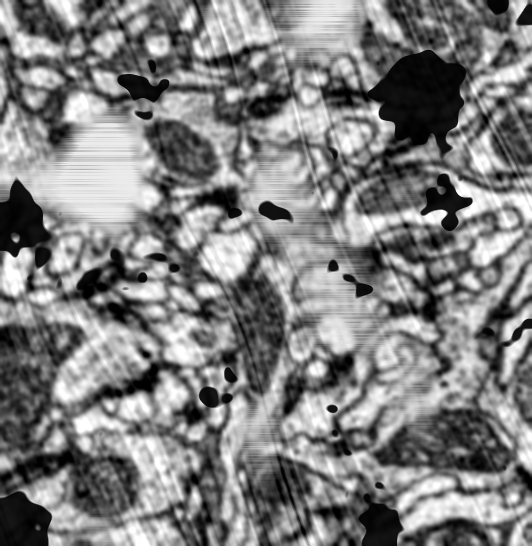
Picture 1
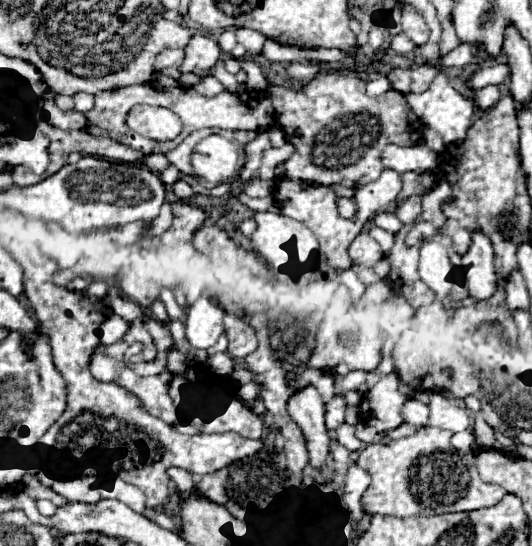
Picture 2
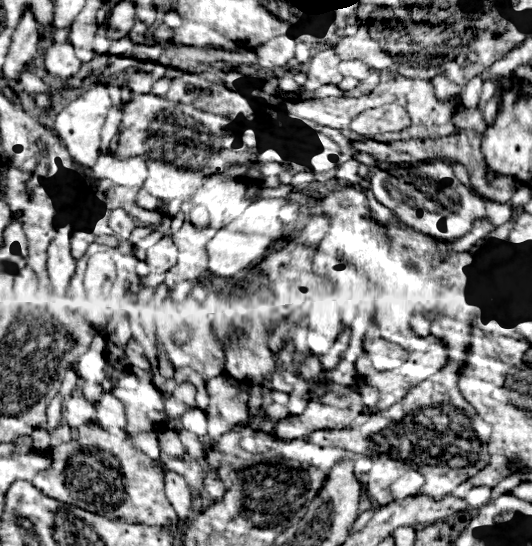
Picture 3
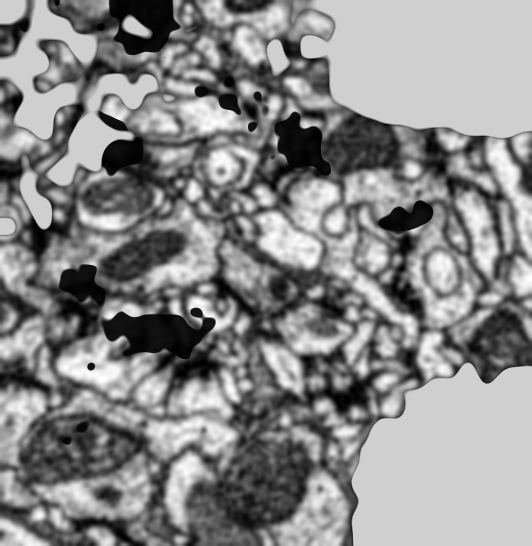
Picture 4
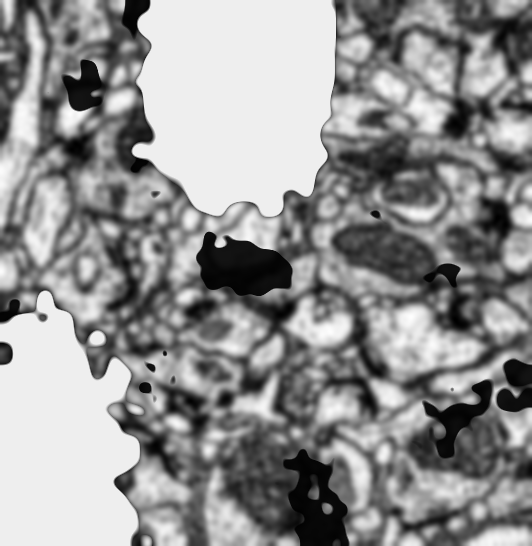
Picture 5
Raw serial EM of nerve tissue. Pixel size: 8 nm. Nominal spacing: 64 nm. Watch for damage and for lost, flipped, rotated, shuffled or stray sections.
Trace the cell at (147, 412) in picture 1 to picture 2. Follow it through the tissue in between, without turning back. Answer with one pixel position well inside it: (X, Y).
(416, 414)

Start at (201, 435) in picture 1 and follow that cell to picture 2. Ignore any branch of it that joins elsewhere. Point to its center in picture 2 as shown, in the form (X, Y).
(345, 436)

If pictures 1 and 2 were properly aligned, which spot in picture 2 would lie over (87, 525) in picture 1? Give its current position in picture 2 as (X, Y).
(456, 512)

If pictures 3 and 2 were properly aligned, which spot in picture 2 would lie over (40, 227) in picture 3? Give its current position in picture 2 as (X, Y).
(500, 213)

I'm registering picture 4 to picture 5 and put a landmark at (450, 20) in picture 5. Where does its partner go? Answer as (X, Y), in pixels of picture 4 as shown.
(86, 17)

